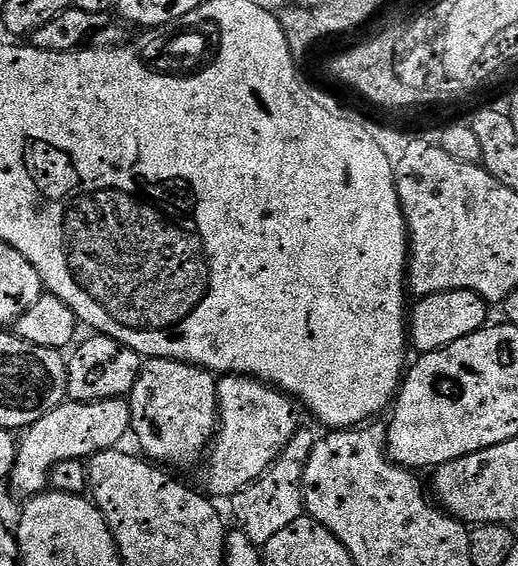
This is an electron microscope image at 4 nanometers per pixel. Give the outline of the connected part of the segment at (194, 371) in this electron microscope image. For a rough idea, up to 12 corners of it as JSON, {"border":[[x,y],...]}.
{"border":[[148,358],[129,395],[152,463],[187,466],[217,429],[217,378]]}

